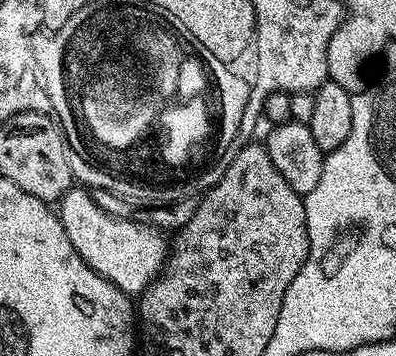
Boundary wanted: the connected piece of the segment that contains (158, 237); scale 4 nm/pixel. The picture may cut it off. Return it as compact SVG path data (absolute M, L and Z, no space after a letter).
M72 187L57 202L59 222L69 235L69 243L81 259L97 275L113 283L126 295L139 295L162 274L169 256L169 241L158 229L142 225L137 219L127 221L126 216L114 217L97 207L94 196L86 188Z

